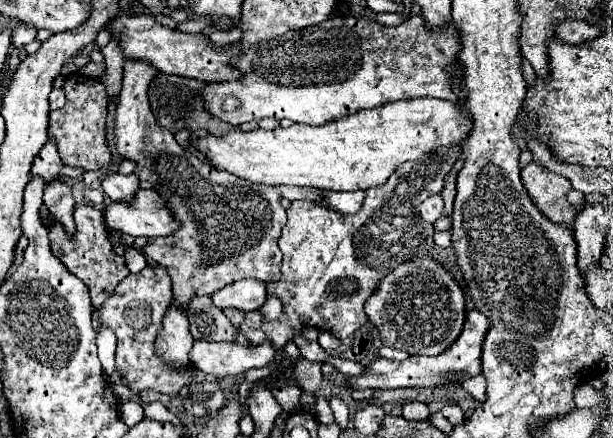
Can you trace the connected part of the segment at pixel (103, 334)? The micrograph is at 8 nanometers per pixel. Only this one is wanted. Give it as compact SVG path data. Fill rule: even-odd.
M104 325L98 327L96 333L96 345L98 345L98 357L102 361L104 373L112 375L114 371L114 351L116 351L116 335L108 331Z

